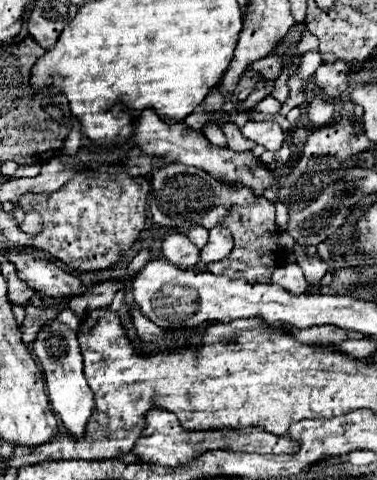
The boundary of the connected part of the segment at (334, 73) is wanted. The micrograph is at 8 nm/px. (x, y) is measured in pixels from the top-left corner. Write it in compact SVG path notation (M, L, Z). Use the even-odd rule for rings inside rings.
M336 62L334 66L330 64L322 64L316 74L314 74L314 80L316 80L316 86L322 88L326 92L326 98L334 98L338 96L340 92L346 90L346 66L342 66L342 62Z

